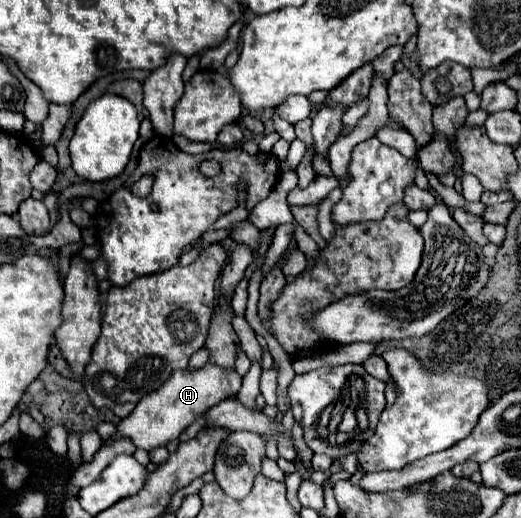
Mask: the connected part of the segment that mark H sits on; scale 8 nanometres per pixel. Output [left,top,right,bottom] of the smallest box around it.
[103,363,241,451]

